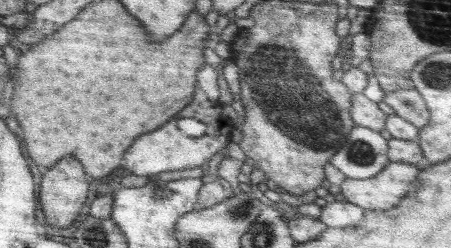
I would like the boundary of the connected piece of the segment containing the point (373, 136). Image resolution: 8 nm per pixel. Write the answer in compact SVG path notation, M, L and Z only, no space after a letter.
M356 126L333 156L333 165L348 179L376 176L389 163L387 140L378 131Z

